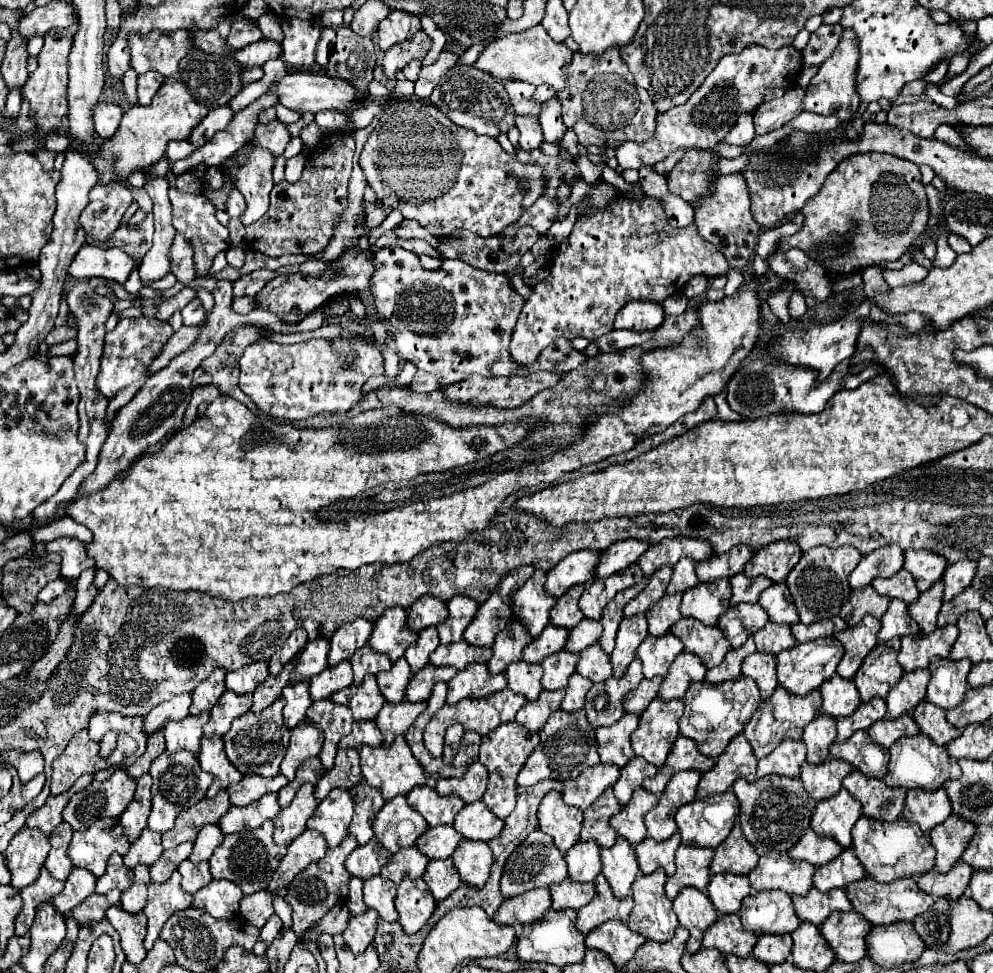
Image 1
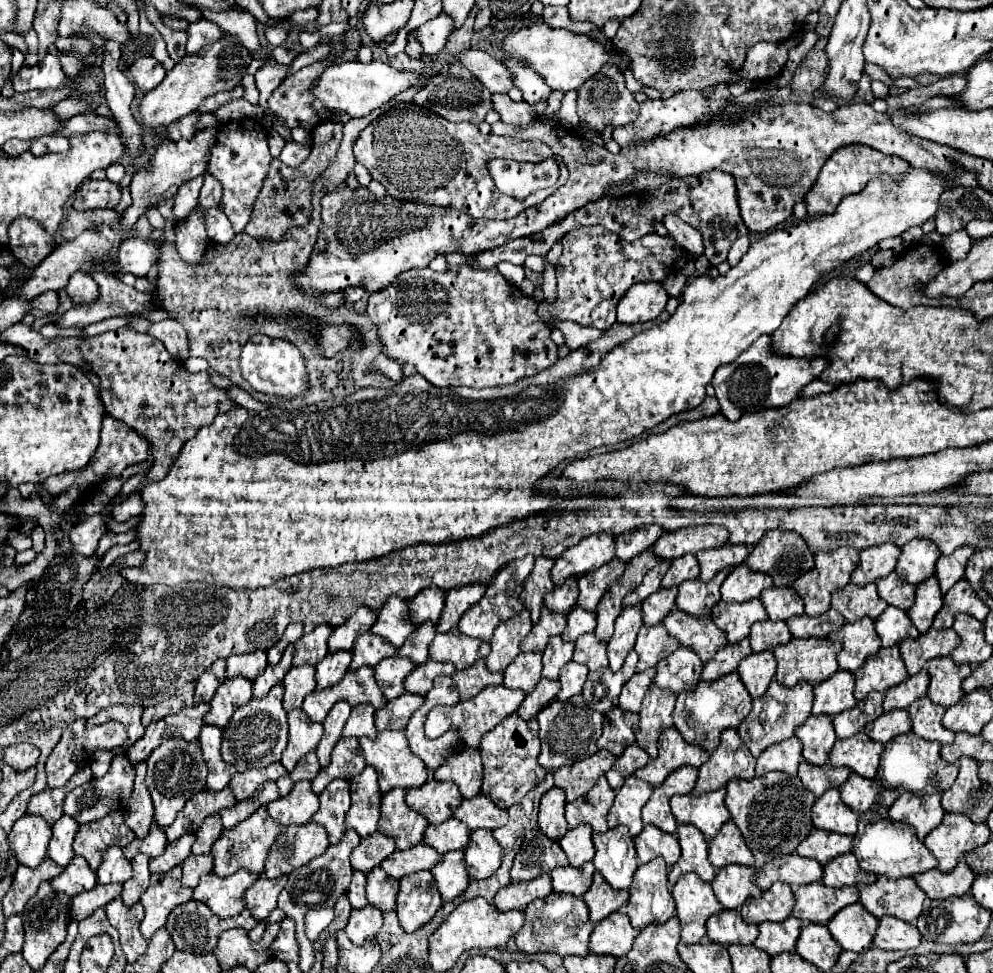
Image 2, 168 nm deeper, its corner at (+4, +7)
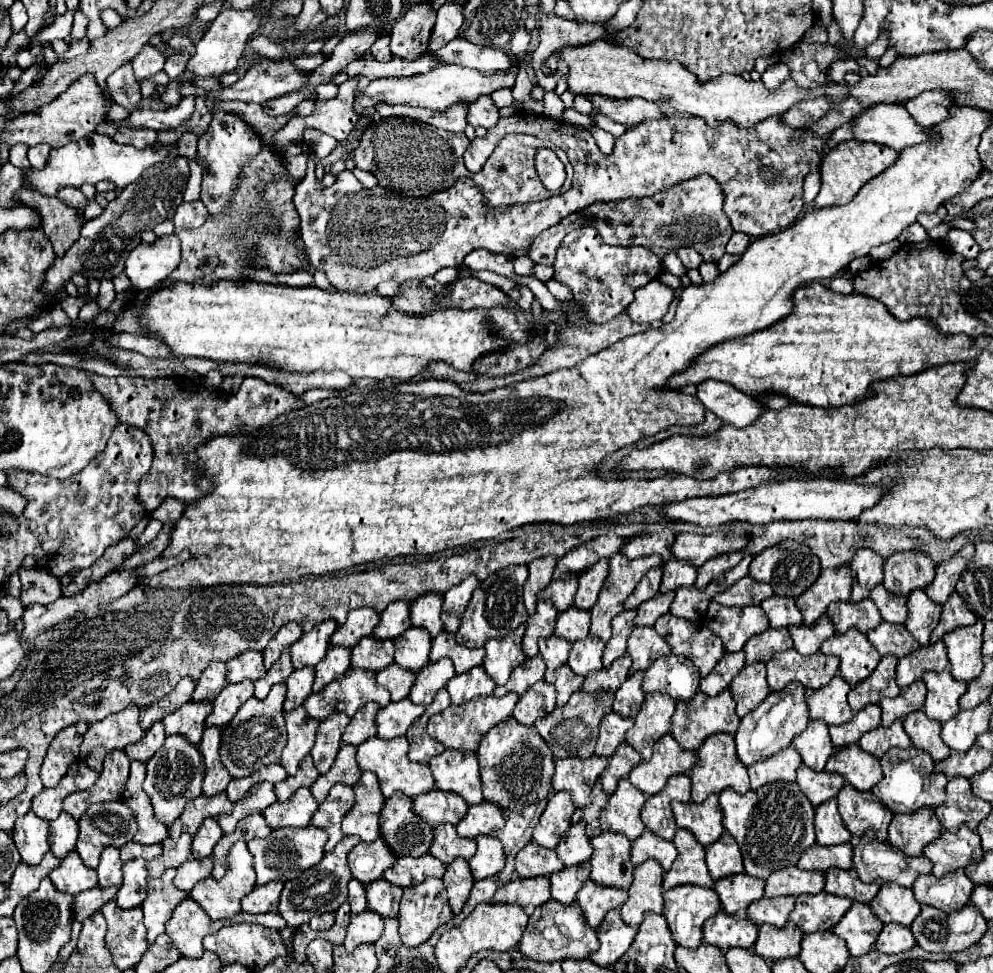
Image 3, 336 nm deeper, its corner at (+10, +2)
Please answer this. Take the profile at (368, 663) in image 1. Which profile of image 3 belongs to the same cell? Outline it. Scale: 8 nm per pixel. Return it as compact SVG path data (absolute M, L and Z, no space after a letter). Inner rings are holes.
M374 636L362 638L352 648L352 666L380 672L394 662L394 642L376 640Z

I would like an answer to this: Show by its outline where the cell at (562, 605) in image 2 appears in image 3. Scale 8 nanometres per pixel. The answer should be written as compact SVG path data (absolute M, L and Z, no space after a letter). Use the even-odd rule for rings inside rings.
M564 574L558 580L552 580L544 590L540 590L542 600L552 600L556 608L568 610L574 604L574 594L578 588L578 576L576 574Z

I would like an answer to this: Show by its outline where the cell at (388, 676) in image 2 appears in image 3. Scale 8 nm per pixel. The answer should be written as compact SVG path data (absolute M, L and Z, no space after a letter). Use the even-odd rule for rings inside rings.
M390 664L388 668L384 668L376 674L376 682L380 686L388 688L392 702L404 700L410 694L410 688L412 688L414 680L416 680L416 674L410 672L410 670L400 668L398 664Z

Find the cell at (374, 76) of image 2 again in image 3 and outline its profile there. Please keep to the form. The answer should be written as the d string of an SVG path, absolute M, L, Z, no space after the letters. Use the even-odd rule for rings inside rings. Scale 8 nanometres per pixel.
M512 62L512 68L508 68L508 72L494 72L492 76L488 76L486 72L474 70L474 68L440 66L426 74L416 74L416 76L408 76L408 78L380 78L380 80L370 82L366 94L356 96L356 112L360 114L362 108L374 106L376 102L408 104L408 106L420 106L420 108L432 108L436 112L444 112L444 108L450 108L452 104L462 104L462 102L472 104L482 94L492 94L502 88L512 90L518 70L520 68L516 62Z

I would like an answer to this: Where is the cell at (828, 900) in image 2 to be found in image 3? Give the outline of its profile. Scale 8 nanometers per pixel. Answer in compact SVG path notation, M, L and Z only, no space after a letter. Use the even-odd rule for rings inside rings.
M828 892L820 894L800 894L796 898L796 908L790 914L790 920L798 926L802 932L818 932L818 930L832 930L838 920L848 912L852 906L852 900L846 900L842 896L834 896Z

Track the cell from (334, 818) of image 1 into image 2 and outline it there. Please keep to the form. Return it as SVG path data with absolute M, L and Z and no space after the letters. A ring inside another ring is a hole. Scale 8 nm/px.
M334 779L320 793L320 809L314 813L312 821L326 827L328 841L338 843L346 831L344 815L350 807L350 783L346 779Z

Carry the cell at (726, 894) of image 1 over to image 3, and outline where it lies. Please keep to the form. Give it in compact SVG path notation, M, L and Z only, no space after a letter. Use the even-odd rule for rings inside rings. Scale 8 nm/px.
M748 874L728 876L716 882L716 892L720 896L722 908L728 914L734 914L738 910L746 910L752 902L764 896L764 880L752 878Z

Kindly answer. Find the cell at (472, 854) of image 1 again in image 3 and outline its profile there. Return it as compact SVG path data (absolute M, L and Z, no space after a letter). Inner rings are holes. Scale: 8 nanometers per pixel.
M478 836L476 842L478 850L470 860L470 870L474 880L484 880L502 872L506 864L506 854L500 840L496 840L494 836Z

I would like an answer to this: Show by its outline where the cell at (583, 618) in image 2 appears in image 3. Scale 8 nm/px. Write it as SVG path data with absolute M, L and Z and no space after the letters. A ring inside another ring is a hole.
M572 606L558 614L554 634L558 638L574 642L574 640L584 640L588 636L588 628L590 628L590 612Z

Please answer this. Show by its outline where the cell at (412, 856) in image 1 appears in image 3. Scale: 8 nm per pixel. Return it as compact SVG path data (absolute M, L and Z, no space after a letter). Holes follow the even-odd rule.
M424 854L418 858L398 858L388 872L384 872L384 878L398 886L416 886L422 884L428 876L442 878L446 872L446 866L436 860L432 854Z

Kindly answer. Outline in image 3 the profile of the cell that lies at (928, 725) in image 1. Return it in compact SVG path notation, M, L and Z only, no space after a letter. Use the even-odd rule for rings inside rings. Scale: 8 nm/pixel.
M912 712L906 716L904 730L912 744L920 750L926 750L934 762L946 760L950 756L950 748L940 738L940 722L930 720L924 712Z

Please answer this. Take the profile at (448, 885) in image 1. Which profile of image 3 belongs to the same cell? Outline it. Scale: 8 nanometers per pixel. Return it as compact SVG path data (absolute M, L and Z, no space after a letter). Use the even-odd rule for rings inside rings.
M456 858L452 864L448 864L442 882L444 882L446 890L448 890L448 902L450 902L452 912L460 914L460 910L464 908L464 904L466 904L466 900L470 896L472 884L474 884L468 862L464 858Z

